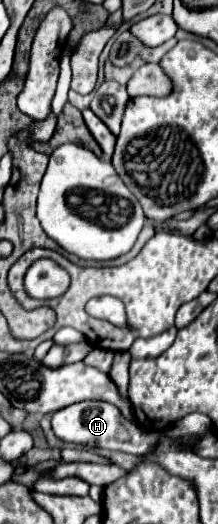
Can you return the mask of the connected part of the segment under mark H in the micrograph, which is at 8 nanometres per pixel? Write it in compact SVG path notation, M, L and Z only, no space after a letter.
M82 401L76 405L68 405L68 409L58 409L56 413L52 413L52 429L56 437L68 443L124 451L124 453L132 453L138 457L146 455L156 445L154 431L144 431L138 423L126 421L114 405L104 403L104 401Z

